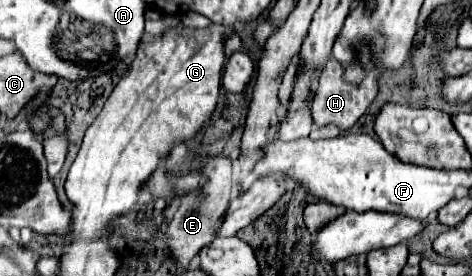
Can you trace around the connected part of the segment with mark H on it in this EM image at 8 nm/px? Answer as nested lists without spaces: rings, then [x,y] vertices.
[[[329,60],[321,74],[319,88],[317,88],[313,104],[311,104],[311,116],[317,126],[335,124],[341,130],[349,130],[365,114],[365,110],[369,108],[369,104],[373,102],[375,96],[377,96],[377,82],[375,82],[375,70],[371,66],[369,66],[369,76],[363,80],[363,84],[351,86],[351,84],[343,82],[343,66],[337,60]]]

